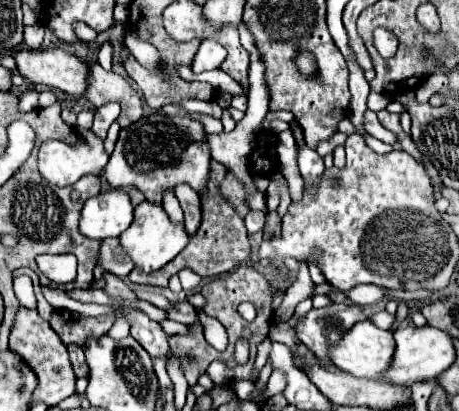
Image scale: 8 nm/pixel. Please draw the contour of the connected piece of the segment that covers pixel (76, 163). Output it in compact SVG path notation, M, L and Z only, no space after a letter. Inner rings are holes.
M79 128L79 138L75 144L48 140L47 144L41 144L39 148L39 172L49 184L55 184L55 186L69 186L85 174L99 174L105 168L107 160L109 160L109 154L105 152L103 140L95 138L93 130L83 130L83 128Z

